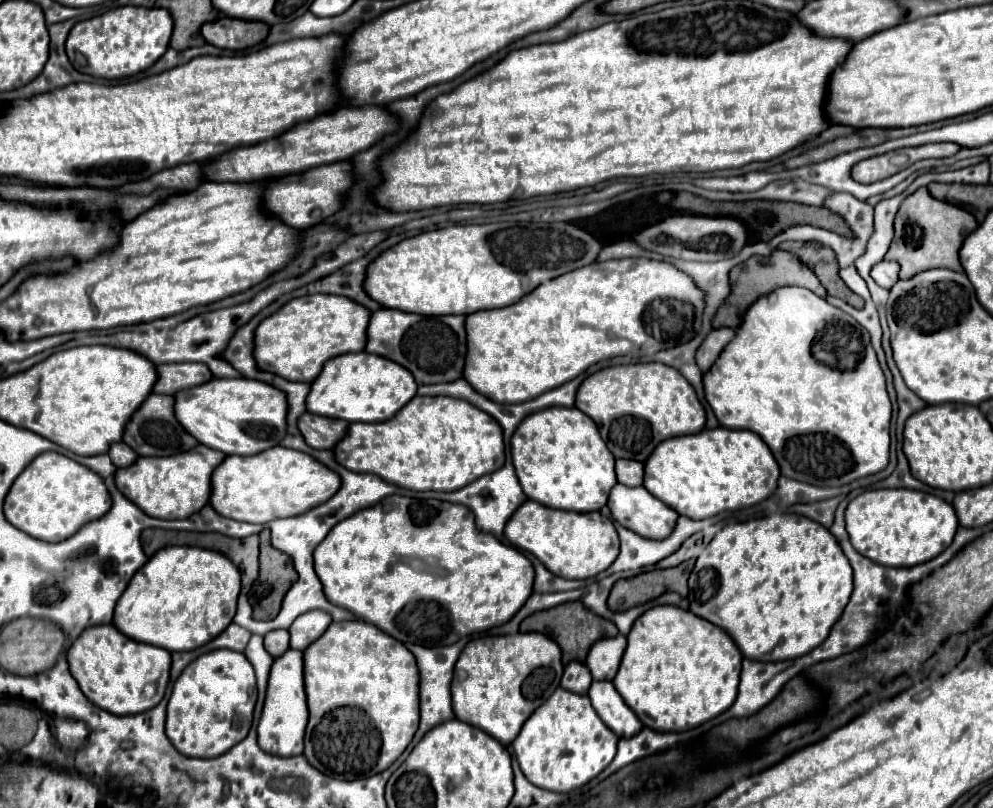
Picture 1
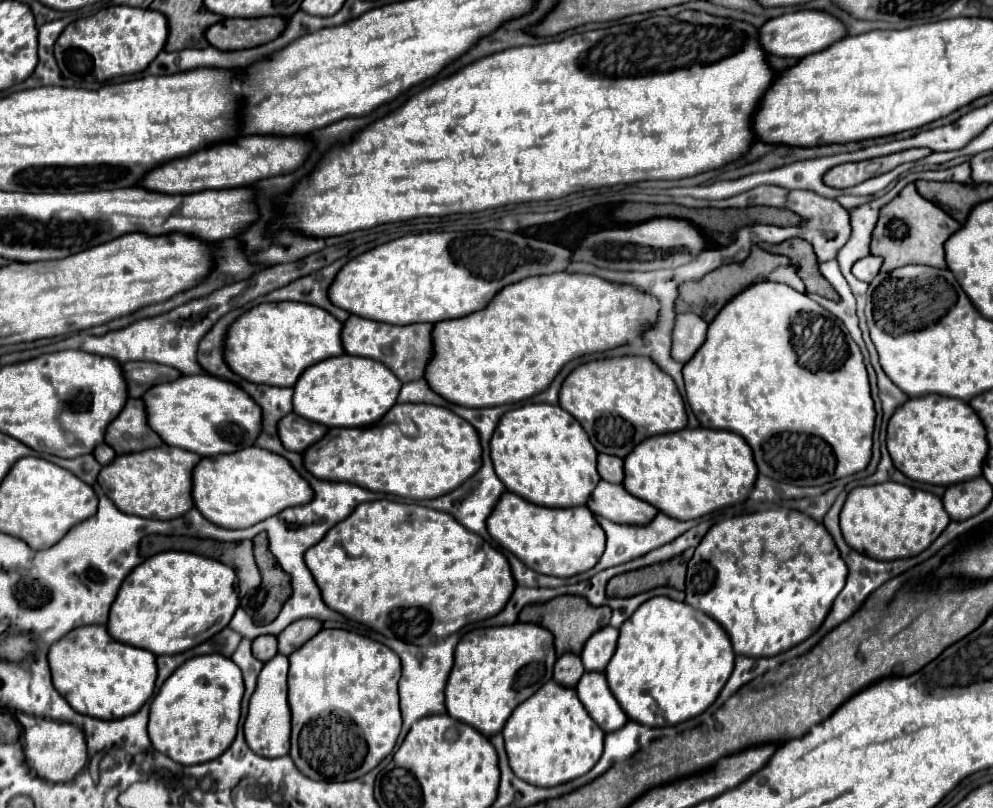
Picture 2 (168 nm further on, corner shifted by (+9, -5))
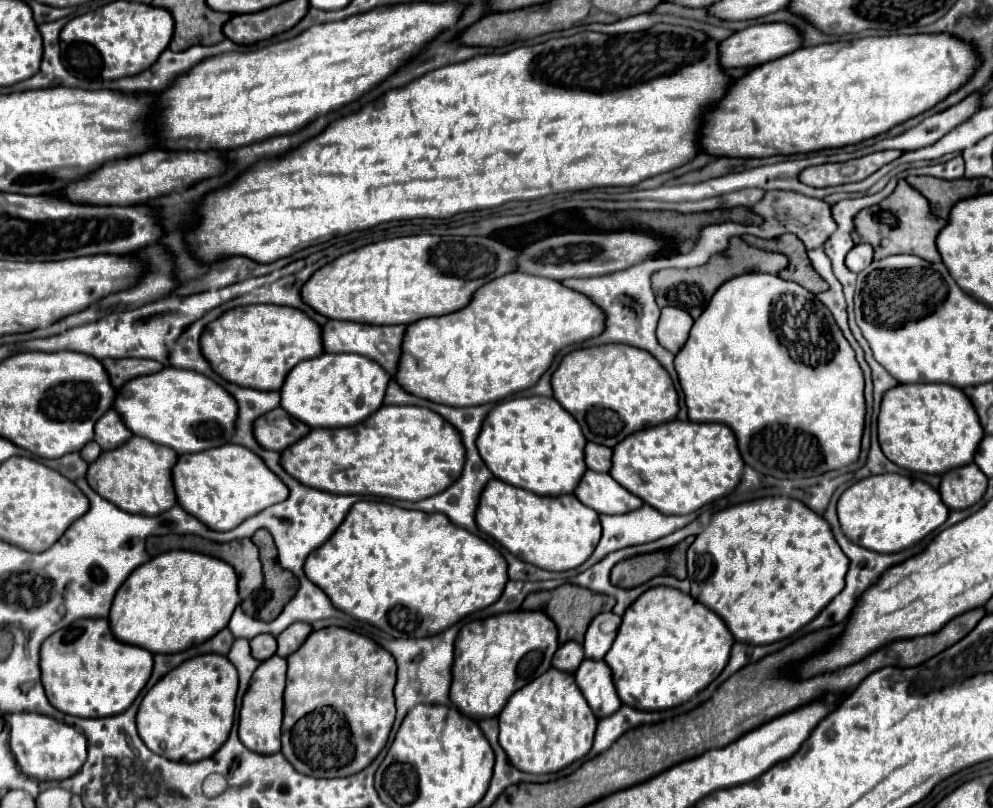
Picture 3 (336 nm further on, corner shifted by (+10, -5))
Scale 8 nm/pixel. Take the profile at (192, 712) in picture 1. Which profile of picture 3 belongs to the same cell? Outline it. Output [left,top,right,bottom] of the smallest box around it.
[137,653,237,761]

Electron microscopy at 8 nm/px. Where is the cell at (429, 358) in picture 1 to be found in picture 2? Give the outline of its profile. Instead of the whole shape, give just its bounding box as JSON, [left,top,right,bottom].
[342,315,432,383]

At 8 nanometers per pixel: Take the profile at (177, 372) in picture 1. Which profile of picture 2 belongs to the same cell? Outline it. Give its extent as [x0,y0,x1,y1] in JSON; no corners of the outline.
[122,361,180,397]

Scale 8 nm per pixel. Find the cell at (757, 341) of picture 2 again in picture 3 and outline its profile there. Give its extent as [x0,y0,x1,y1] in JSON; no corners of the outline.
[675,273,865,479]

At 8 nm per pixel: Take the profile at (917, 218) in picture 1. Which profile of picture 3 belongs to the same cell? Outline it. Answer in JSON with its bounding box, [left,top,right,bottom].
[853,179,947,263]

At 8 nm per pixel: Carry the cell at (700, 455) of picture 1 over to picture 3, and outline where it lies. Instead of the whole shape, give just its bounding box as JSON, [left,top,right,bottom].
[609,419,745,515]

